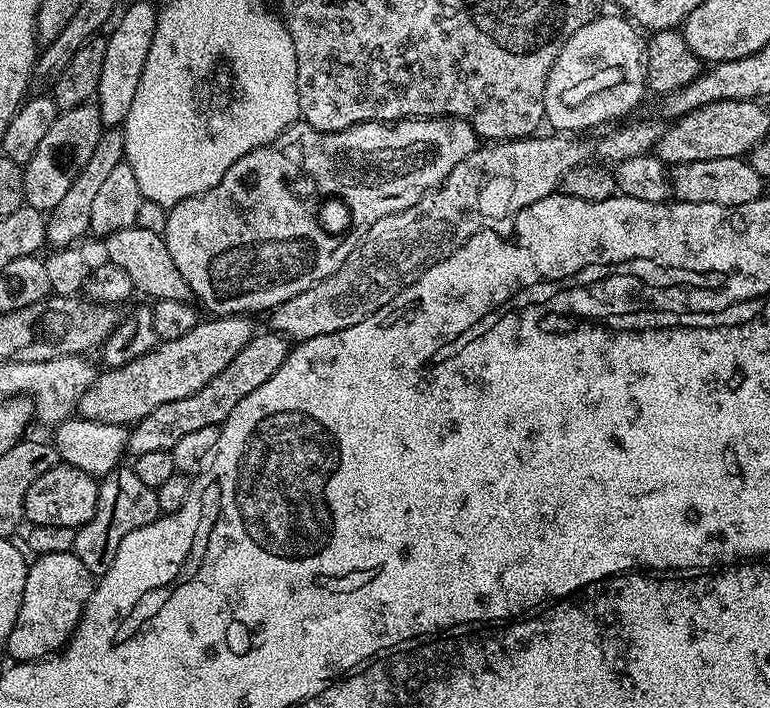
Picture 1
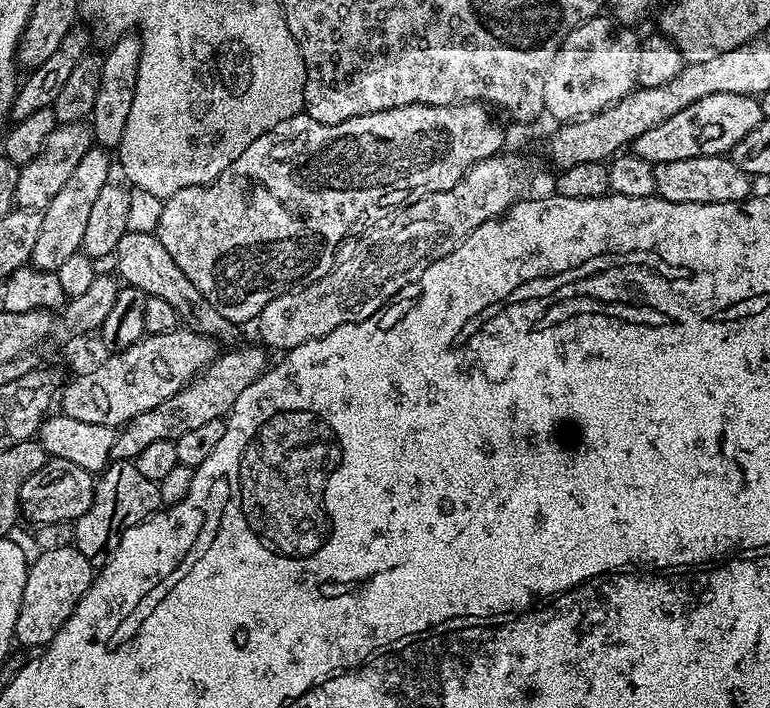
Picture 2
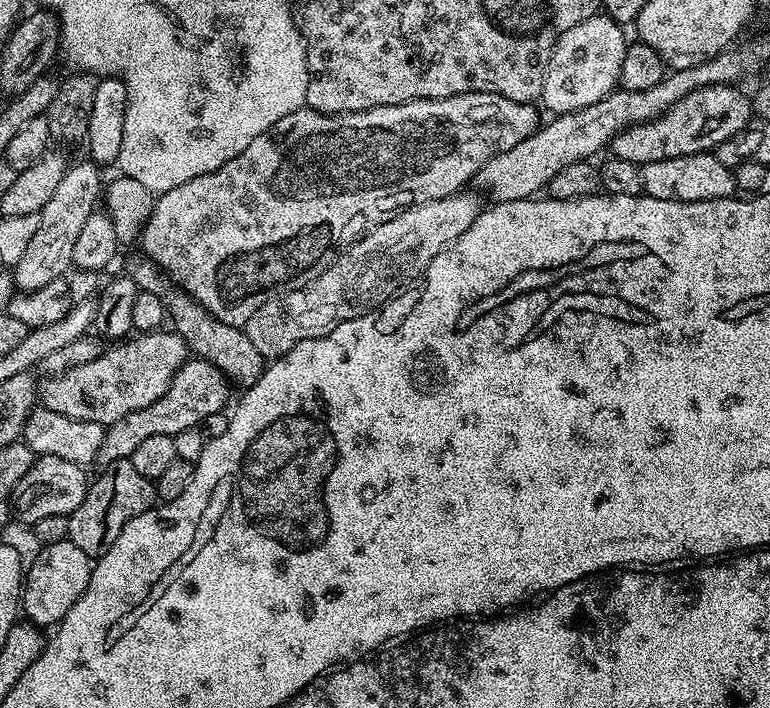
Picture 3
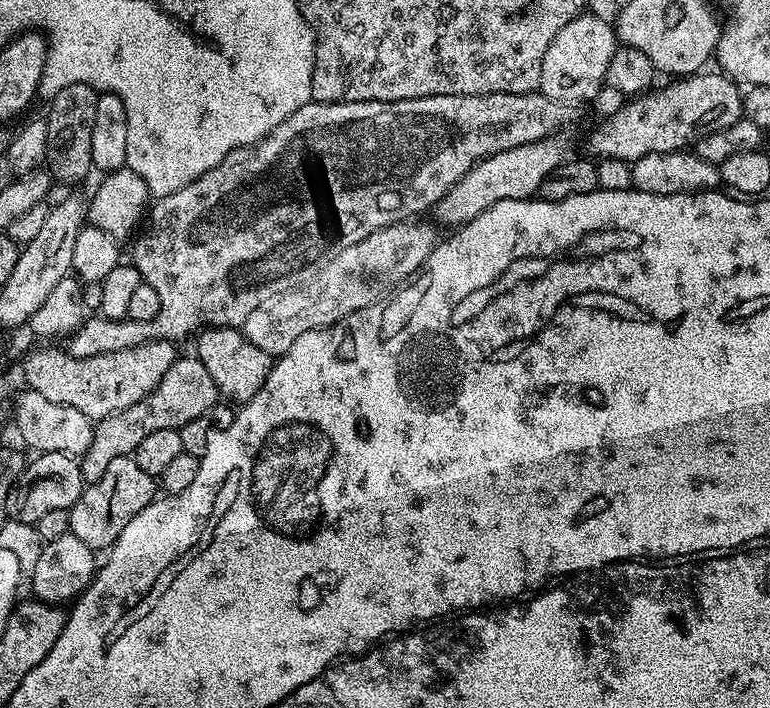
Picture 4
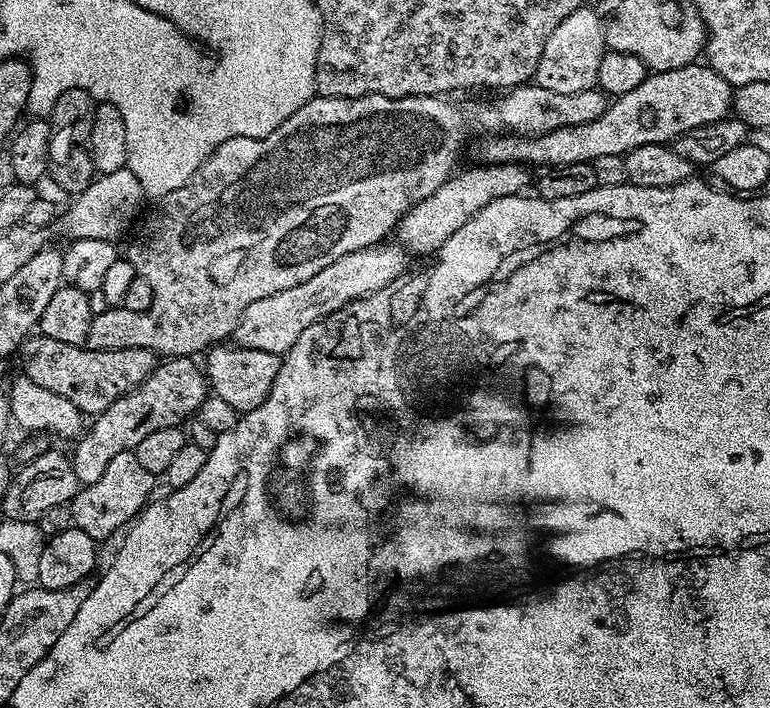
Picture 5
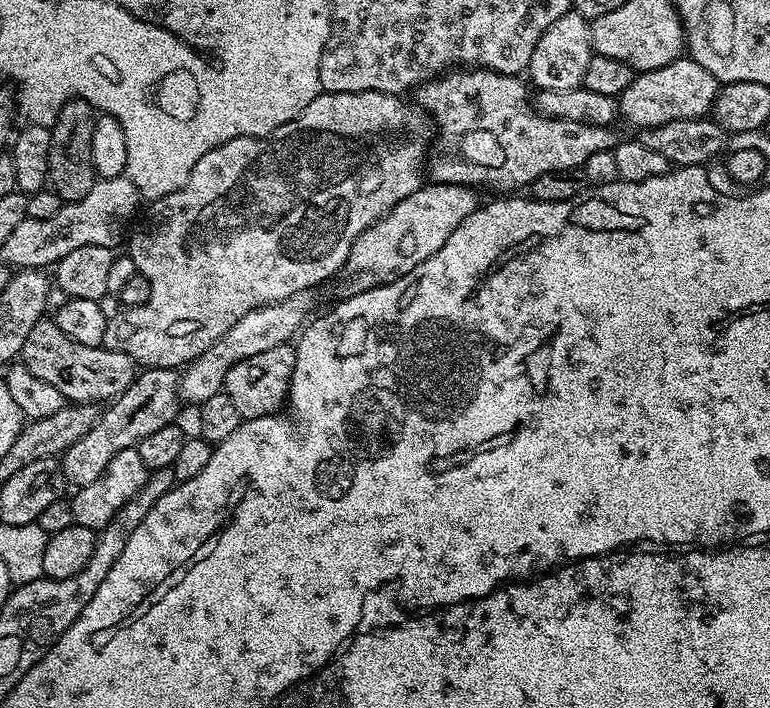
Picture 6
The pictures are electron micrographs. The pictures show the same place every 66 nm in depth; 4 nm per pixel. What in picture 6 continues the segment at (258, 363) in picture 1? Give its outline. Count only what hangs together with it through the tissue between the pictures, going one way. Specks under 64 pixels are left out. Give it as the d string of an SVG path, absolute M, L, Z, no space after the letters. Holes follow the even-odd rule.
M144 368L128 389L105 407L108 408L105 412L103 409L98 423L59 457L65 481L76 488L90 486L90 482L106 470L114 454L136 447L142 438L162 430L162 426L177 423L176 415L182 407L180 377L181 373L175 368Z

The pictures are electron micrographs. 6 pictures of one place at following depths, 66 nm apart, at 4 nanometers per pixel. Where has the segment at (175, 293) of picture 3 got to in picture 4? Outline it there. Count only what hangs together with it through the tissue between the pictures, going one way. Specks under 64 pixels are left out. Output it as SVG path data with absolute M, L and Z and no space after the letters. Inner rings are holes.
M208 326L195 337L195 340L194 355L202 362L202 366L206 366L210 378L214 378L214 384L218 386L225 401L243 402L254 398L254 394L262 390L262 386L268 380L274 357L266 354L266 350L258 350L258 346L247 340L239 327Z

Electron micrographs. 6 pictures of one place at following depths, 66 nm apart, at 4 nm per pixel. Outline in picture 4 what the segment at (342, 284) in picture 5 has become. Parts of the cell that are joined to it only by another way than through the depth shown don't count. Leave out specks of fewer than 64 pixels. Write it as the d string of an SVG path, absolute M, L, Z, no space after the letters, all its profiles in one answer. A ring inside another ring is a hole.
M412 218L407 222L392 224L388 228L378 230L362 238L362 242L346 246L346 250L342 250L338 258L330 258L330 262L326 262L322 270L293 283L296 284L293 288L281 287L279 290L269 291L264 299L258 302L258 306L254 306L250 314L246 314L242 325L244 337L254 342L258 350L266 350L266 354L279 358L286 350L290 350L290 346L294 346L294 342L298 342L298 338L302 338L302 334L319 328L331 328L333 324L345 320L351 312L368 308L372 304L380 304L385 297L395 293L403 285L400 284L403 280L410 279L419 268L421 271L428 263L428 255L436 248L438 235L436 236L435 230L428 224L419 224L420 222L419 219Z

